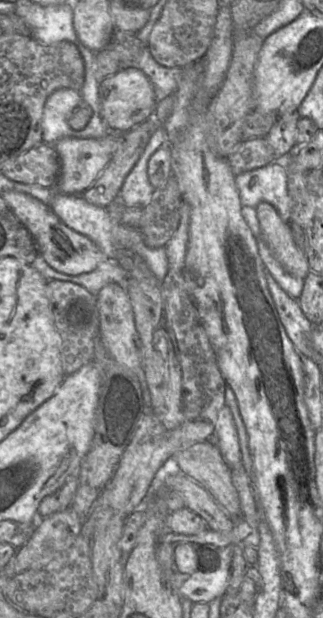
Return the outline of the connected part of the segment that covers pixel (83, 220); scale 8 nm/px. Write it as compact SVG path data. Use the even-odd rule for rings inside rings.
M55 194L52 199L53 211L58 218L72 230L92 240L106 255L109 261L118 262L119 256L138 256L145 261L149 269L159 281L162 281L169 269L165 247L149 248L145 245L139 230L127 227L112 219L107 210L88 203L81 195Z

